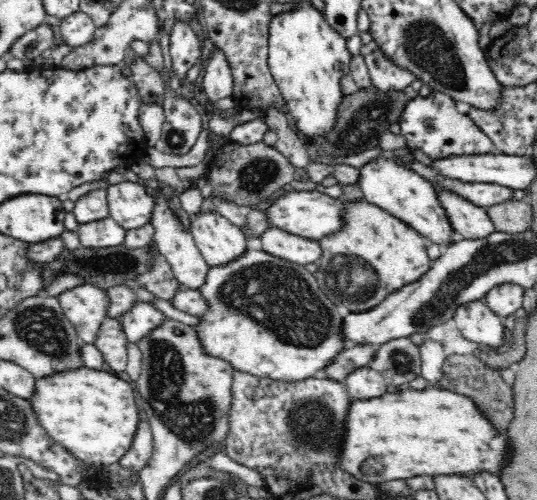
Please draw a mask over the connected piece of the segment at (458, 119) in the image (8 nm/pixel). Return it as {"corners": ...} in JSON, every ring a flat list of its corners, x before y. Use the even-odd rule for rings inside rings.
{"corners":[[431,92,426,98,416,97,410,100,406,106,404,113,400,116,400,135,406,140,406,144,410,148,418,148,424,154,428,155,432,162,452,159,460,156,477,156,492,153,495,144,466,113,458,112,456,102,444,92]]}

